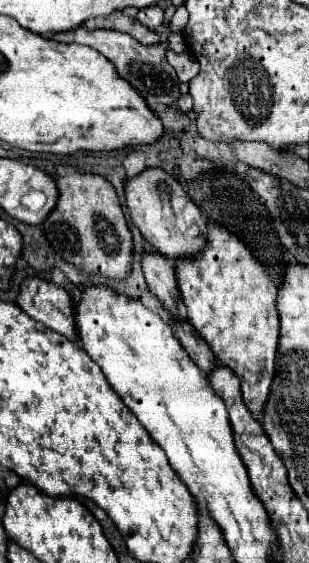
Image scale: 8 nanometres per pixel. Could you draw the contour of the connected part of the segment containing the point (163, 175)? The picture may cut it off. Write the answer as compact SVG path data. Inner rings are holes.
M145 168L141 174L127 178L125 200L133 224L163 256L171 260L175 260L177 256L193 256L201 246L205 246L205 216L191 202L179 182L165 170Z

